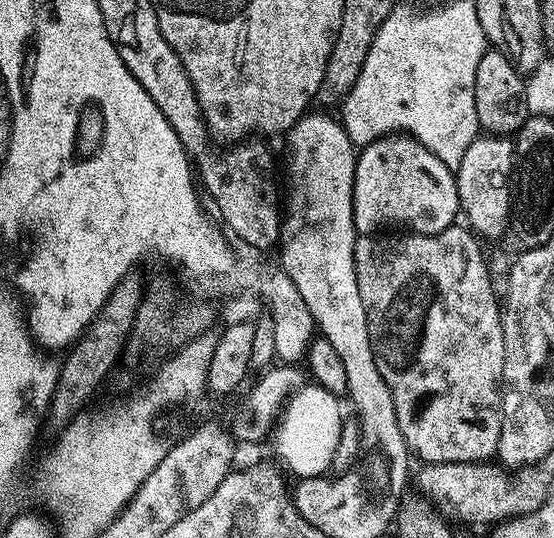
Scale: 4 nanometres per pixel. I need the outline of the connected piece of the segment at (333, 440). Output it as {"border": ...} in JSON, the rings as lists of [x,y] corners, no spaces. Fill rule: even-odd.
{"border":[[[316,383],[302,385],[286,401],[284,409],[281,410],[281,416],[277,418],[275,428],[272,430],[271,442],[273,441],[273,449],[277,452],[276,460],[289,473],[293,472],[294,478],[320,478],[332,470],[332,460],[343,422],[341,405],[337,401],[340,401],[338,394],[327,391]]]}

